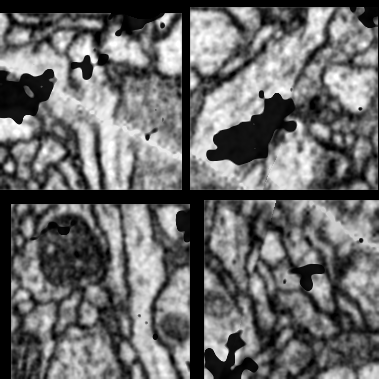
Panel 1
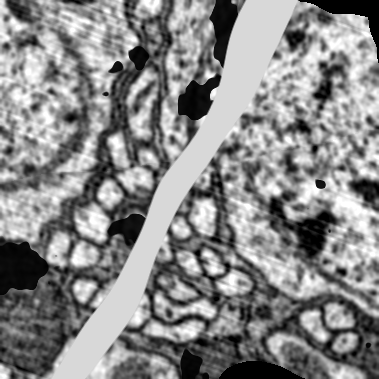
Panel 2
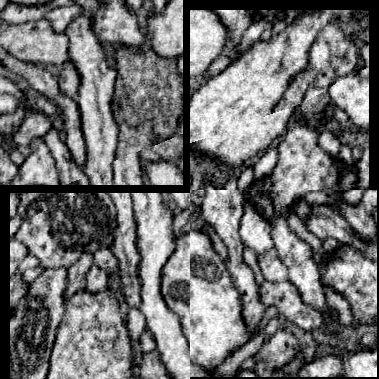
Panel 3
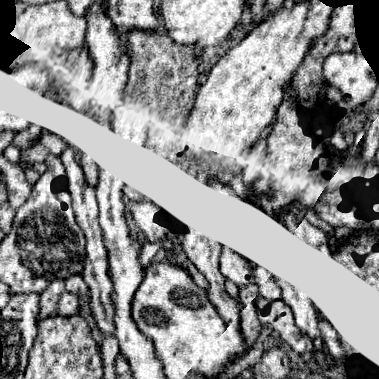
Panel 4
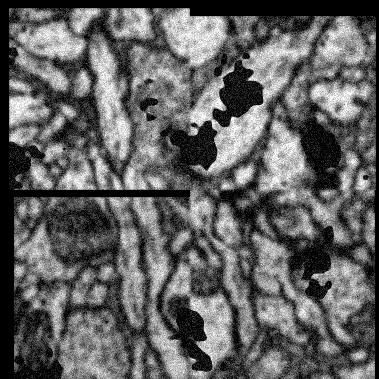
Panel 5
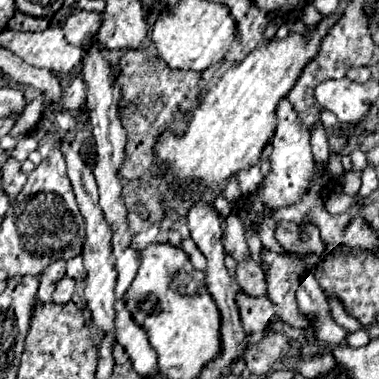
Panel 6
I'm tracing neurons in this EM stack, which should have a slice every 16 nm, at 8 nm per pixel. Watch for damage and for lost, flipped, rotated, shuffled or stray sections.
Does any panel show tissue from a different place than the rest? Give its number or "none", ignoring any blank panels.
2

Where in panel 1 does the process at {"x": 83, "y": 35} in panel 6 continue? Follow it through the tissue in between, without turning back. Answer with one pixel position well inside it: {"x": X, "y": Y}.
{"x": 61, "y": 39}

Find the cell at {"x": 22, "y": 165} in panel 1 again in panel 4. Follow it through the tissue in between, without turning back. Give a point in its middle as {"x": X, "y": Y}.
{"x": 29, "y": 136}

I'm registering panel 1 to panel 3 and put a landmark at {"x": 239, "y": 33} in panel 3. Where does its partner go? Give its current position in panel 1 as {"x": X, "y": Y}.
{"x": 252, "y": 34}

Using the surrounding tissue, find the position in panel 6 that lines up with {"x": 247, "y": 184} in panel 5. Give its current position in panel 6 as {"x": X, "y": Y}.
{"x": 254, "y": 185}

